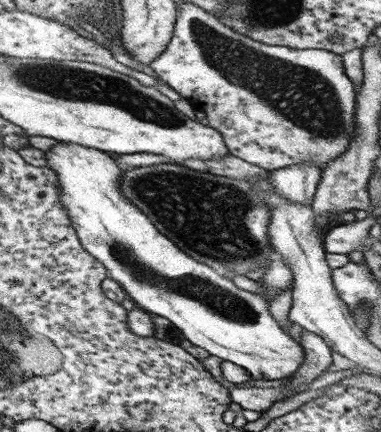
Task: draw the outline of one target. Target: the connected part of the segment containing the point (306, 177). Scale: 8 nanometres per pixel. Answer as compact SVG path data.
M309 162L269 171L270 187L278 196L296 204L310 205L313 201L322 169Z

